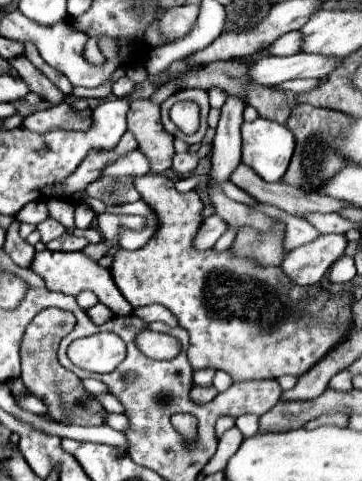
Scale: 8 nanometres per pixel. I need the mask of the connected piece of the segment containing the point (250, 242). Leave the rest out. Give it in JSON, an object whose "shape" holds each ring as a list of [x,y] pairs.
{"shape":[[[277,221],[277,231],[271,231],[265,235],[249,231],[247,227],[237,233],[229,251],[235,257],[253,259],[261,267],[277,267],[285,257],[283,233],[285,233],[285,225],[281,221]]]}

